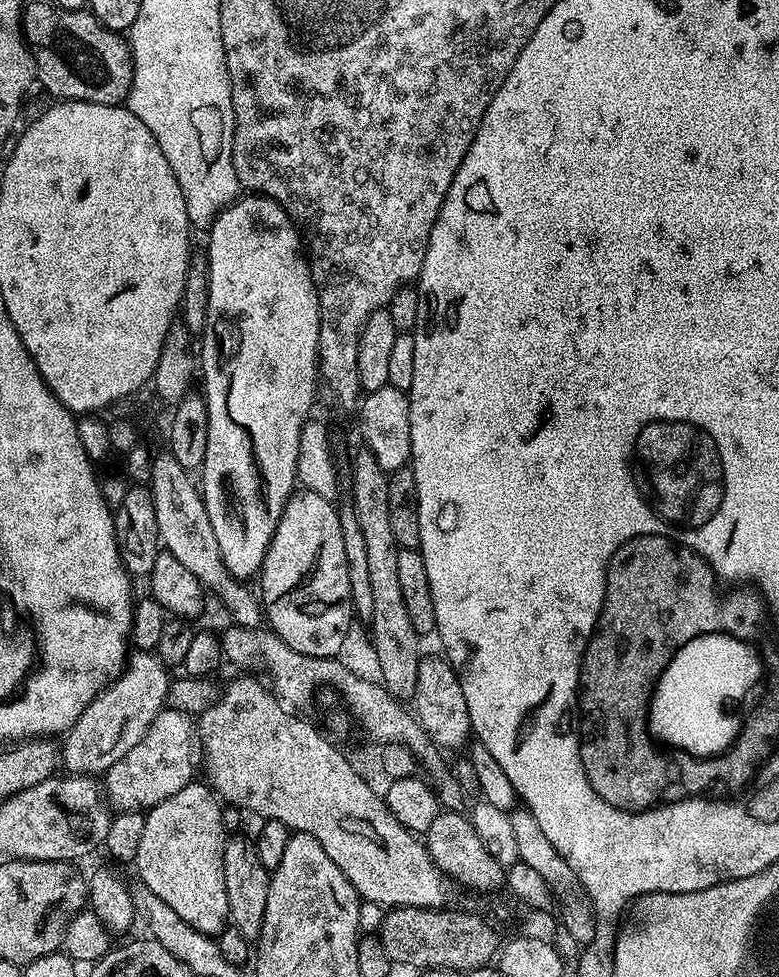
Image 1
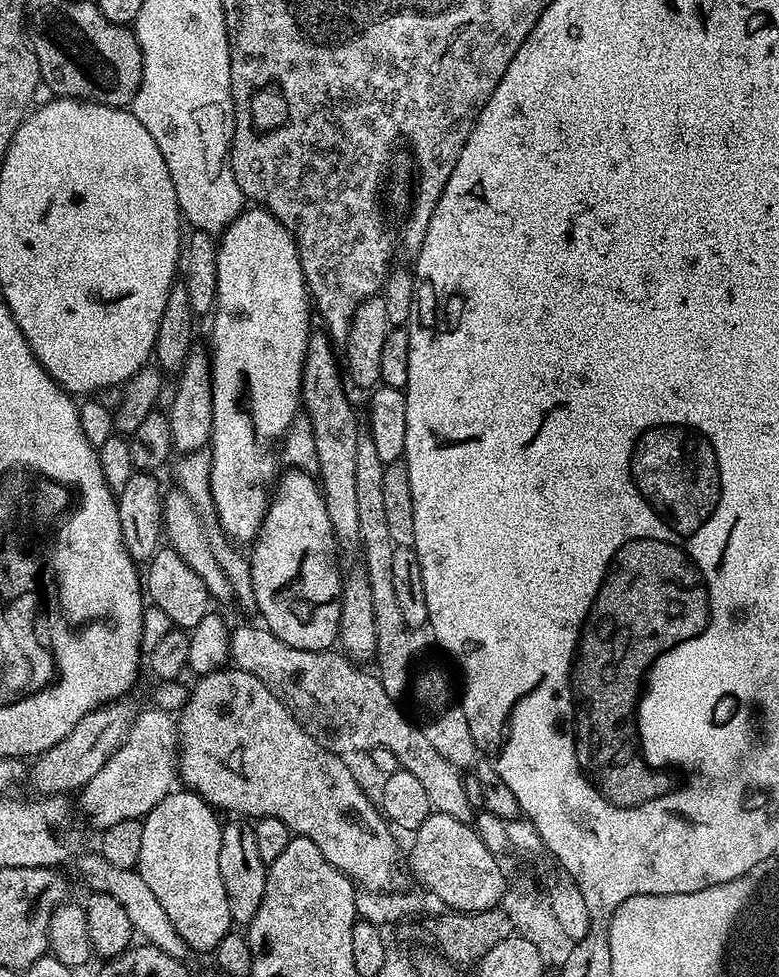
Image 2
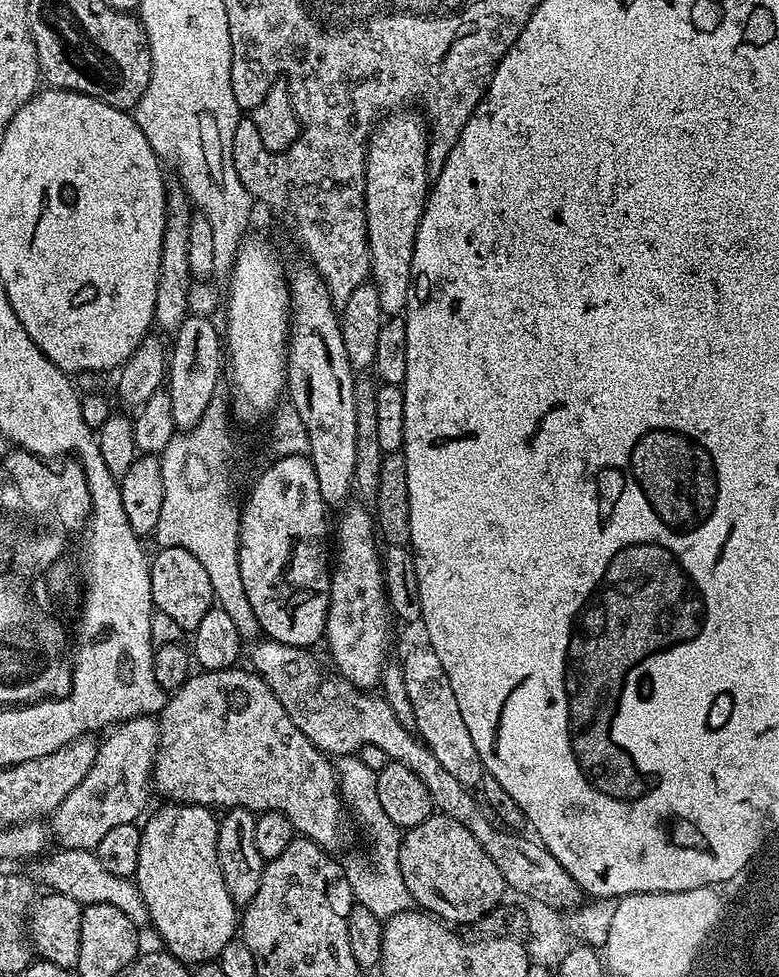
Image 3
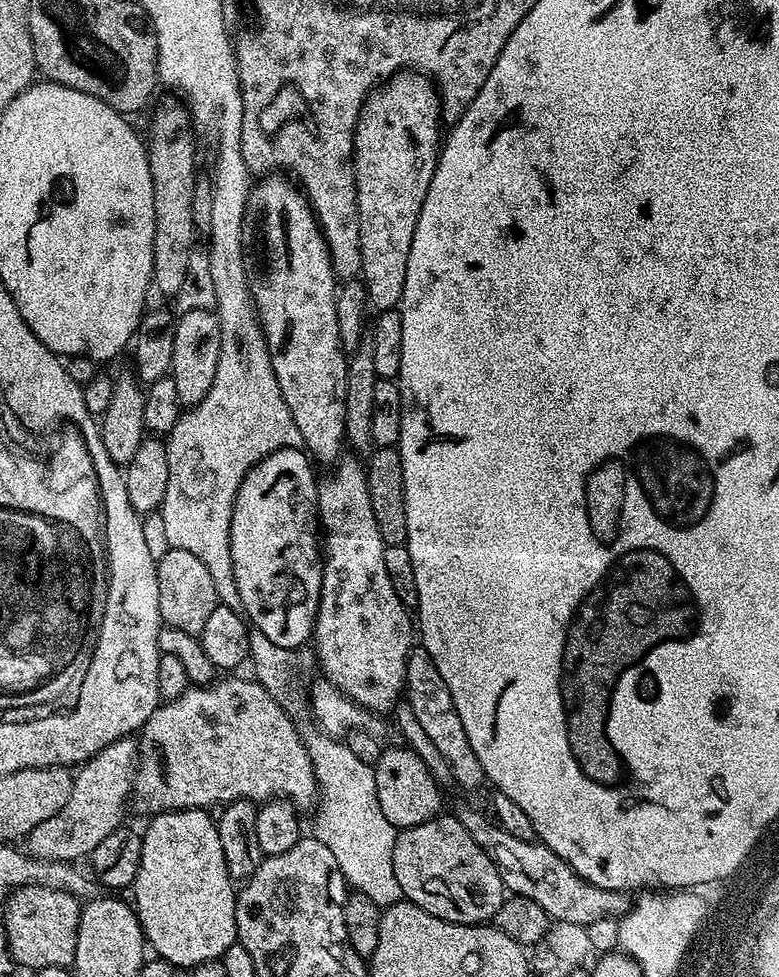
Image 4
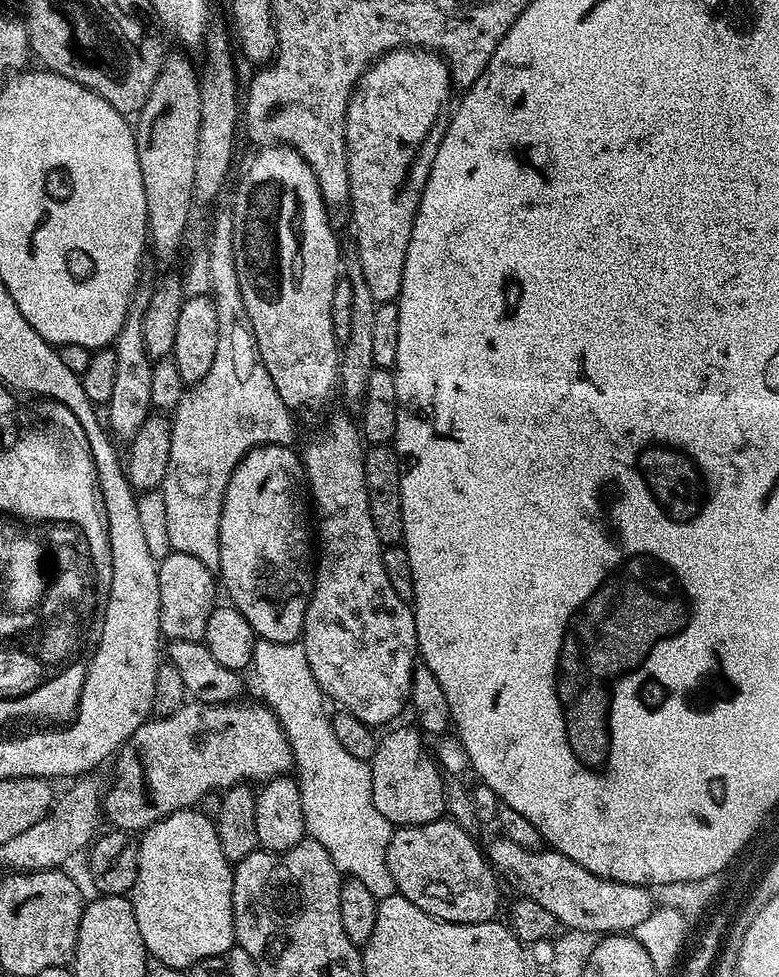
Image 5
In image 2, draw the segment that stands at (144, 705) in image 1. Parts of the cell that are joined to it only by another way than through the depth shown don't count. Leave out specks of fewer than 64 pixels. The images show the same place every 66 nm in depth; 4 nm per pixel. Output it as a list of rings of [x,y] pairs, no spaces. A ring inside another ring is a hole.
[[[128,698],[113,700],[102,708],[95,708],[90,714],[74,726],[74,730],[62,742],[58,742],[48,752],[42,752],[35,757],[30,768],[30,780],[40,794],[68,794],[71,788],[83,789],[102,770],[104,763],[114,755],[118,746],[128,737],[129,730],[136,720],[137,706],[131,704]]]

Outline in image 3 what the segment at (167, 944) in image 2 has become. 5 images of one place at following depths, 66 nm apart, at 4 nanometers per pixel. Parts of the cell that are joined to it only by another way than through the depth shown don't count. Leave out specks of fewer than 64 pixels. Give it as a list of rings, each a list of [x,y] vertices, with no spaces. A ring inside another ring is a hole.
[[[65,848],[56,850],[53,856],[48,855],[44,854],[27,861],[26,875],[33,885],[45,884],[50,891],[57,892],[60,896],[69,896],[72,902],[80,906],[89,904],[118,906],[118,910],[122,910],[122,914],[126,914],[126,918],[130,918],[130,922],[137,926],[149,923],[146,902],[135,879],[112,874],[110,870],[106,870],[106,866],[102,866],[102,862],[96,857],[95,851],[87,848]]]

